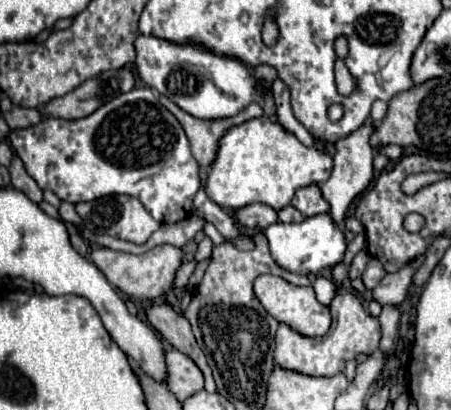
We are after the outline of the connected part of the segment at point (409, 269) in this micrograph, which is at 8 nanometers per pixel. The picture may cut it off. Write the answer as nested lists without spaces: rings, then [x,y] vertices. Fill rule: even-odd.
[[[419,255],[415,257],[415,261],[411,261],[411,265],[405,265],[395,273],[387,273],[383,281],[373,289],[373,299],[377,299],[381,305],[385,303],[401,305],[407,299],[415,271],[421,267],[423,261],[425,261],[425,255]]]

